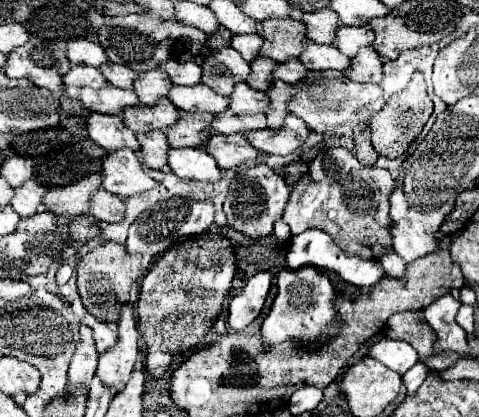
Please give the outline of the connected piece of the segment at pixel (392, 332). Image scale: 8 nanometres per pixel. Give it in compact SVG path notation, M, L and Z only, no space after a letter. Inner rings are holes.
M401 312L393 314L387 322L387 336L399 338L409 342L421 356L431 356L433 354L433 344L435 344L435 332L429 328L425 322L417 322L417 314L421 312Z

